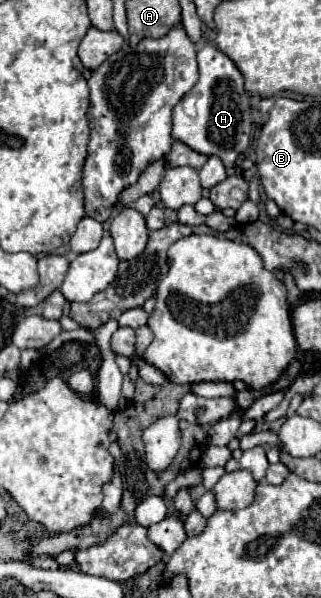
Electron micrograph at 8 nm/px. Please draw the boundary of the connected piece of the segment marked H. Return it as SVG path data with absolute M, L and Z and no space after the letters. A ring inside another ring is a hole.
M209 41L197 51L197 65L199 81L187 95L183 95L187 103L183 105L181 99L173 109L173 139L183 141L199 153L215 155L223 159L225 167L231 167L251 139L251 111L249 95L243 87L243 75L237 65Z

